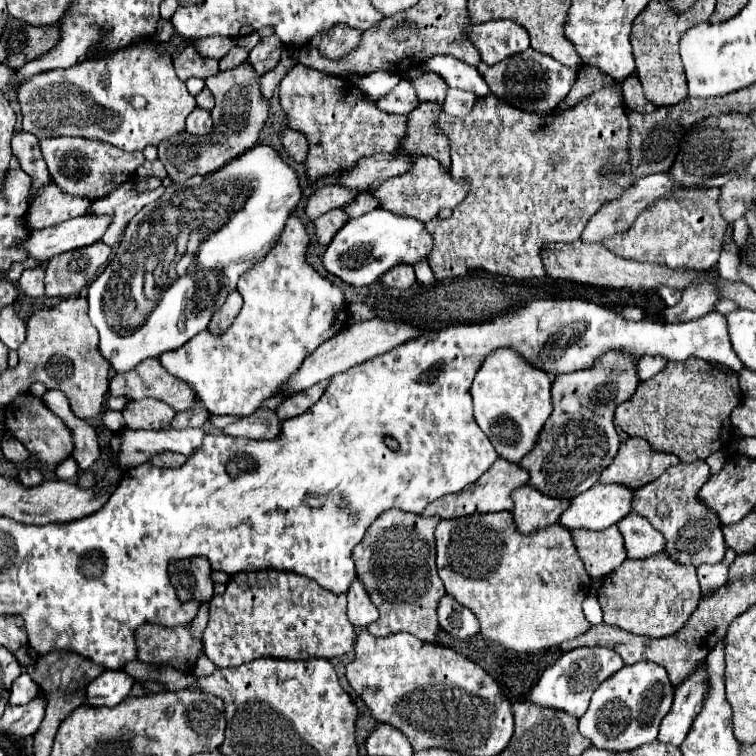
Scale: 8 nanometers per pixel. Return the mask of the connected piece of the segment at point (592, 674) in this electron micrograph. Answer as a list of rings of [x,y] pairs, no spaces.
[[[576,648],[566,654],[562,654],[550,668],[546,668],[538,680],[538,684],[532,688],[528,694],[528,702],[540,704],[540,706],[550,706],[556,710],[564,710],[572,716],[582,716],[588,710],[588,702],[594,694],[594,690],[600,686],[602,680],[612,676],[616,670],[624,666],[622,658],[610,650],[610,648]]]

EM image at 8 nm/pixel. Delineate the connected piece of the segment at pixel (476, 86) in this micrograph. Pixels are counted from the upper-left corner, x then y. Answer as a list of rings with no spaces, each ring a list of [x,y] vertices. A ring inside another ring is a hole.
[[[438,54],[434,58],[428,58],[424,64],[420,64],[424,70],[432,70],[436,74],[442,74],[442,78],[448,82],[450,88],[460,88],[460,90],[470,90],[474,94],[478,94],[480,98],[482,96],[488,96],[490,90],[488,90],[488,84],[484,82],[482,74],[458,60],[458,58],[452,58],[452,56],[444,56],[444,54]]]

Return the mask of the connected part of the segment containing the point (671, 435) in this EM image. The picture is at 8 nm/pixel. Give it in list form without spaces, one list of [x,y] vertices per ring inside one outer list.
[[[698,358],[668,362],[666,370],[638,384],[636,394],[616,408],[616,424],[632,438],[644,438],[656,452],[678,454],[680,462],[706,460],[730,442],[730,412],[740,404],[738,372],[722,370]]]

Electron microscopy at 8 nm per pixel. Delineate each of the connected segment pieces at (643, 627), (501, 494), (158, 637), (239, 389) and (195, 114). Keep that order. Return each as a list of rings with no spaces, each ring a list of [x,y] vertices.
[[[666,552],[644,560],[626,560],[604,578],[598,590],[598,602],[604,610],[606,624],[650,638],[674,634],[692,616],[700,598],[696,568],[674,562]]]
[[[498,458],[492,464],[492,468],[486,474],[482,474],[482,478],[478,478],[478,482],[462,488],[458,494],[446,494],[446,496],[438,498],[430,506],[426,506],[426,510],[422,514],[426,514],[426,516],[438,514],[440,518],[460,518],[460,516],[472,516],[472,514],[484,514],[484,512],[512,510],[514,508],[512,492],[520,486],[526,486],[528,480],[530,480],[530,474],[526,474],[526,470],[522,470],[518,464]]]
[[[140,626],[136,630],[138,660],[162,666],[170,664],[182,672],[192,672],[198,652],[202,652],[202,642],[194,640],[188,628],[162,628],[162,626]]]
[[[290,216],[276,248],[238,282],[244,306],[234,324],[222,336],[204,330],[182,348],[158,356],[170,374],[194,388],[210,414],[250,416],[266,398],[280,392],[320,344],[347,325],[344,294],[308,262],[308,246],[308,226]]]
[[[194,108],[186,118],[186,130],[192,134],[208,134],[212,130],[210,112],[202,108]]]

